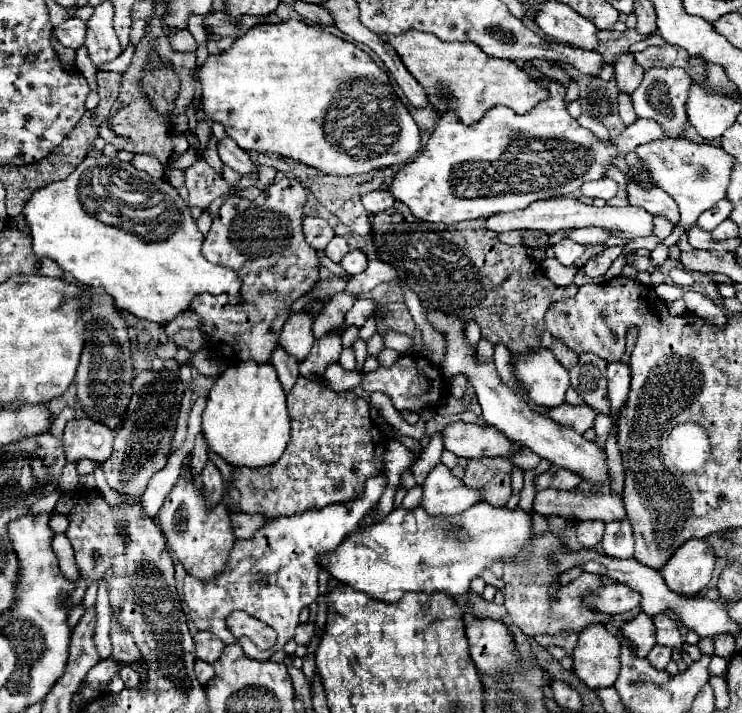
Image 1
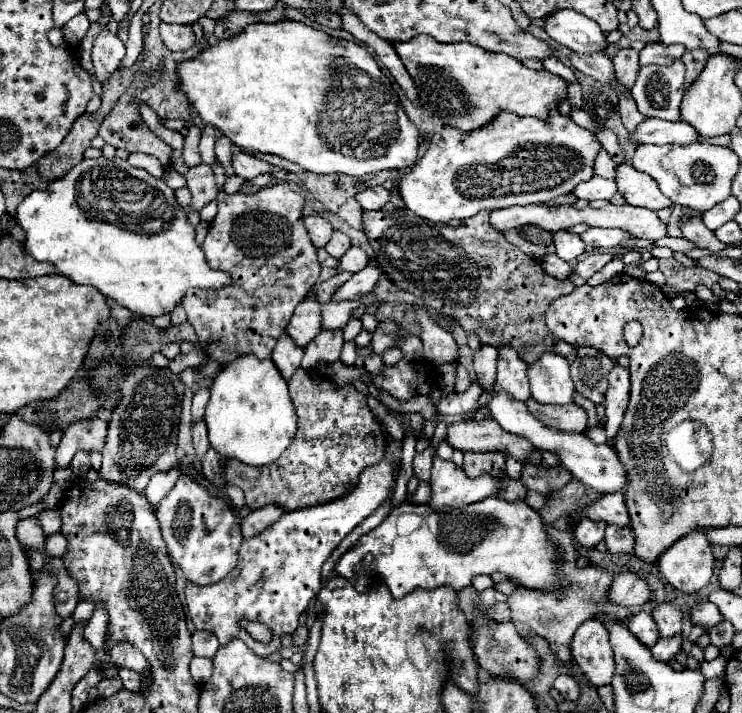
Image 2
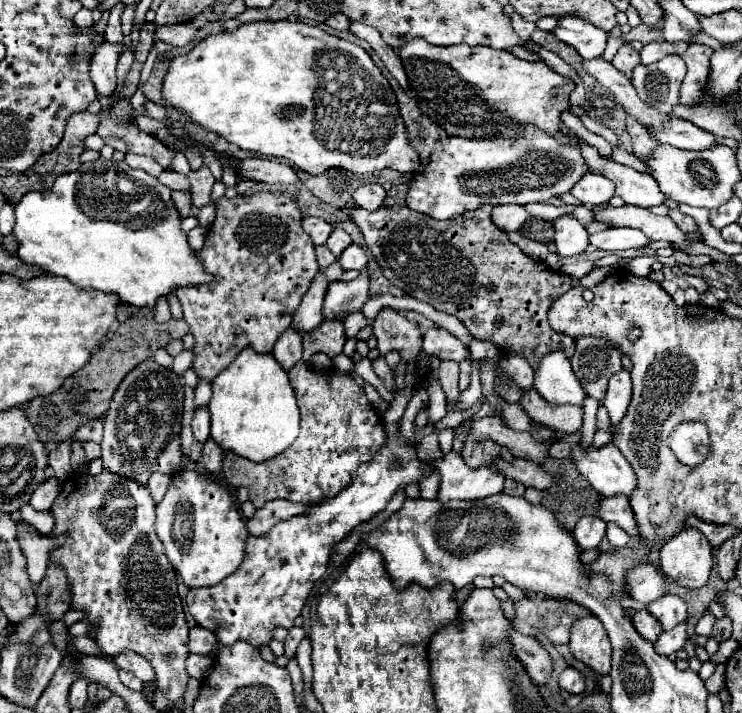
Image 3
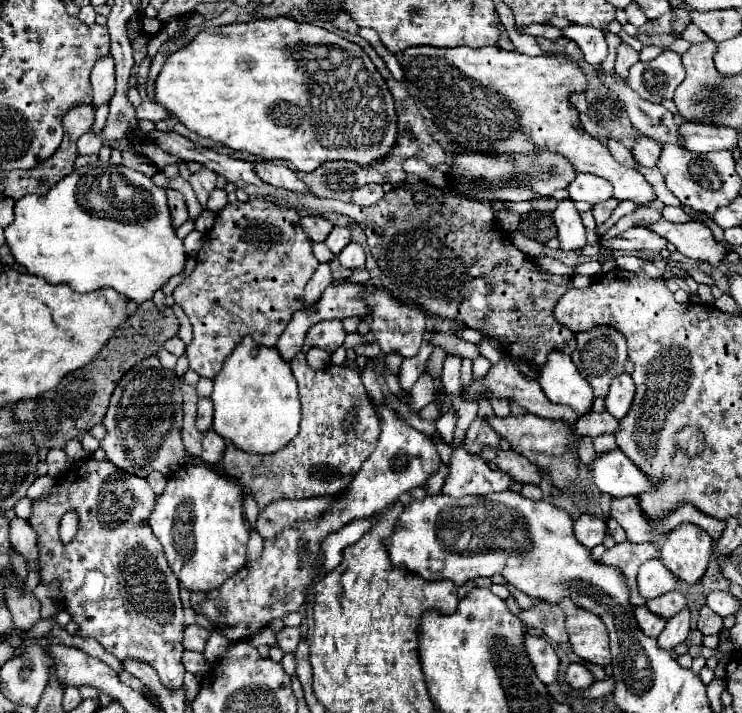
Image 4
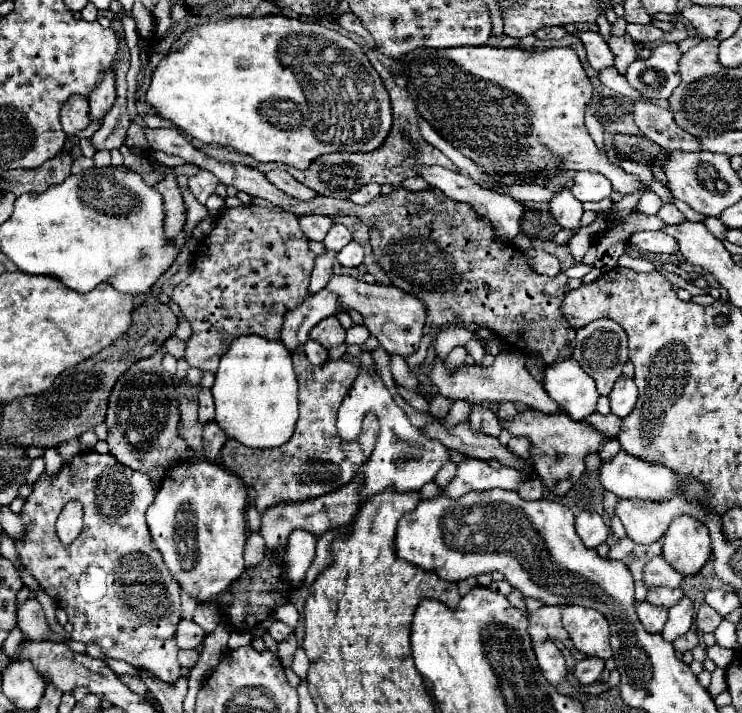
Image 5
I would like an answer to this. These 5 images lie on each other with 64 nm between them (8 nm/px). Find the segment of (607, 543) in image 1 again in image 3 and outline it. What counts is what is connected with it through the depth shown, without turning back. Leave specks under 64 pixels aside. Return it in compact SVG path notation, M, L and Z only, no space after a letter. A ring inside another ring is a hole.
M608 524L608 530L606 530L606 538L608 542L612 544L612 548L624 548L628 542L630 542L630 536L618 526L618 524Z

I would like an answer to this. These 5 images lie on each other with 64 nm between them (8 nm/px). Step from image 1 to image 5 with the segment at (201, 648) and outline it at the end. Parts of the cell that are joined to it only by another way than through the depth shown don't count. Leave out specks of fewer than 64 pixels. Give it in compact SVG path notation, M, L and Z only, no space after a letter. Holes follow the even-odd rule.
M182 620L178 624L178 630L176 630L176 642L180 648L190 648L190 650L196 650L206 638L206 632L194 624L192 620Z

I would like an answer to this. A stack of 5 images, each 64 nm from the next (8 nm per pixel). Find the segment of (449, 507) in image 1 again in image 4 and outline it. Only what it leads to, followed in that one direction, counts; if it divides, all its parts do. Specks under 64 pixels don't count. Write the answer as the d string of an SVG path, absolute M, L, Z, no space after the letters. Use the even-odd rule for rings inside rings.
M462 446L454 448L448 462L448 476L442 494L452 498L462 496L488 496L492 492L508 490L512 478L506 472L490 470L482 458L470 456Z

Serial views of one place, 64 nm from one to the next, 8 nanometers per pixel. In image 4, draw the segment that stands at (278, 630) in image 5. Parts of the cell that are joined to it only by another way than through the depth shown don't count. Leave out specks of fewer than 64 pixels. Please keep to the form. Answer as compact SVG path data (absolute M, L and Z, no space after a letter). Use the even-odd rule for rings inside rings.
M286 626L282 632L276 634L276 638L278 638L278 646L280 646L286 654L294 654L294 652L296 652L296 646L298 646L298 642L300 642L300 630Z

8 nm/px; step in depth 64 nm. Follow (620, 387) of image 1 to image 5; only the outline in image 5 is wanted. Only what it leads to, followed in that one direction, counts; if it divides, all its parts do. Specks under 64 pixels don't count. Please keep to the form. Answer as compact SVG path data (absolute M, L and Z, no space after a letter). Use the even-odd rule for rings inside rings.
M622 374L616 380L616 384L612 386L612 392L608 394L608 398L610 398L610 412L624 418L624 416L628 416L632 412L632 408L636 404L638 388L636 388L632 378Z

